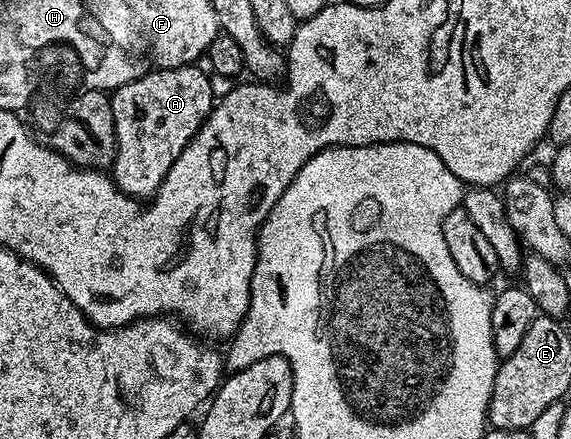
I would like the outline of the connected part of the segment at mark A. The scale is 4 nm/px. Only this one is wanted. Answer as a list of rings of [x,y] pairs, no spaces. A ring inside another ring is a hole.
[[[186,64],[183,68],[154,68],[143,71],[140,78],[113,89],[110,101],[112,118],[116,122],[118,152],[114,156],[112,179],[125,196],[153,197],[164,182],[168,170],[172,170],[172,162],[180,158],[184,146],[188,146],[190,139],[208,118],[216,103],[216,95],[214,96],[214,88],[210,85],[211,77],[203,72],[194,64]]]

